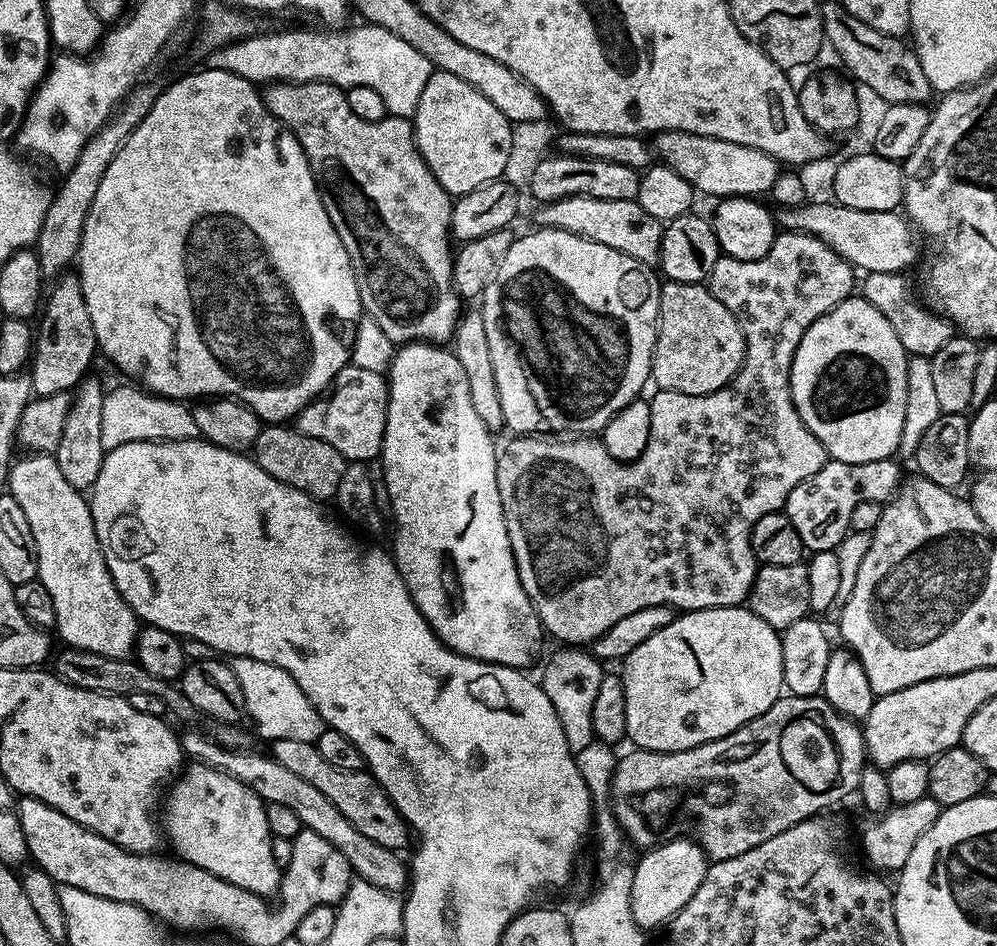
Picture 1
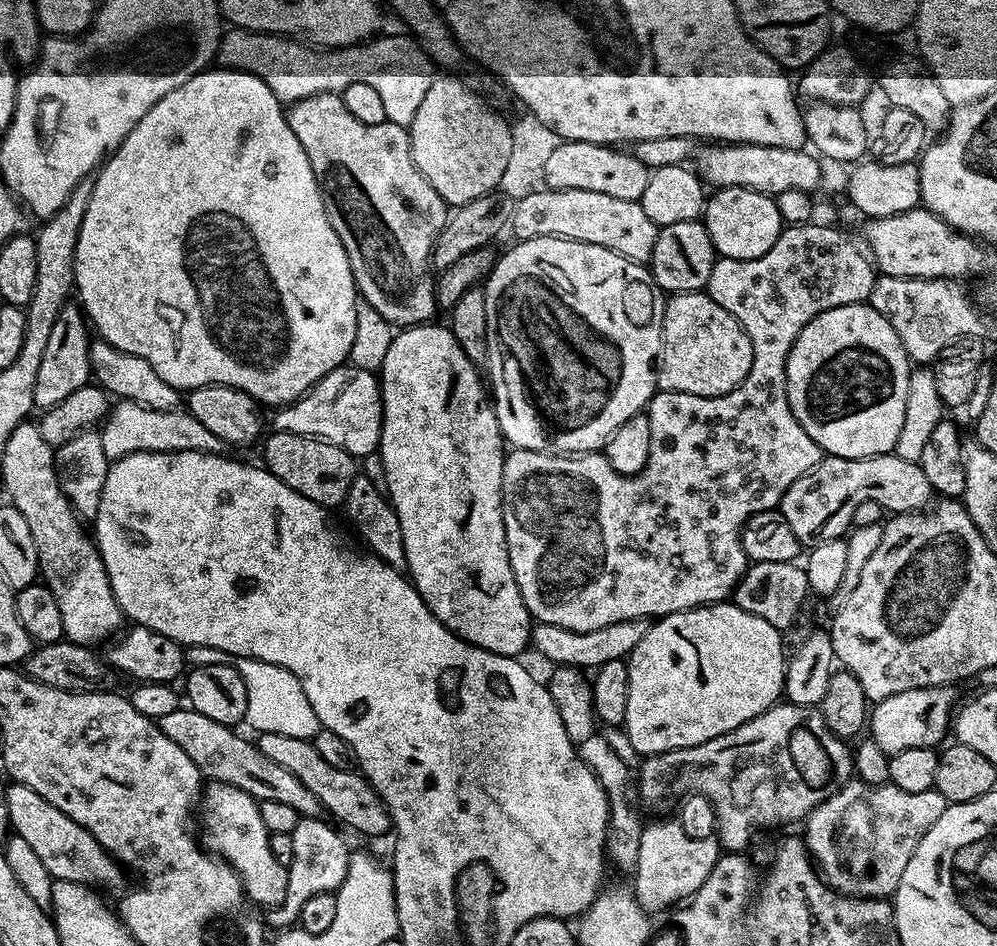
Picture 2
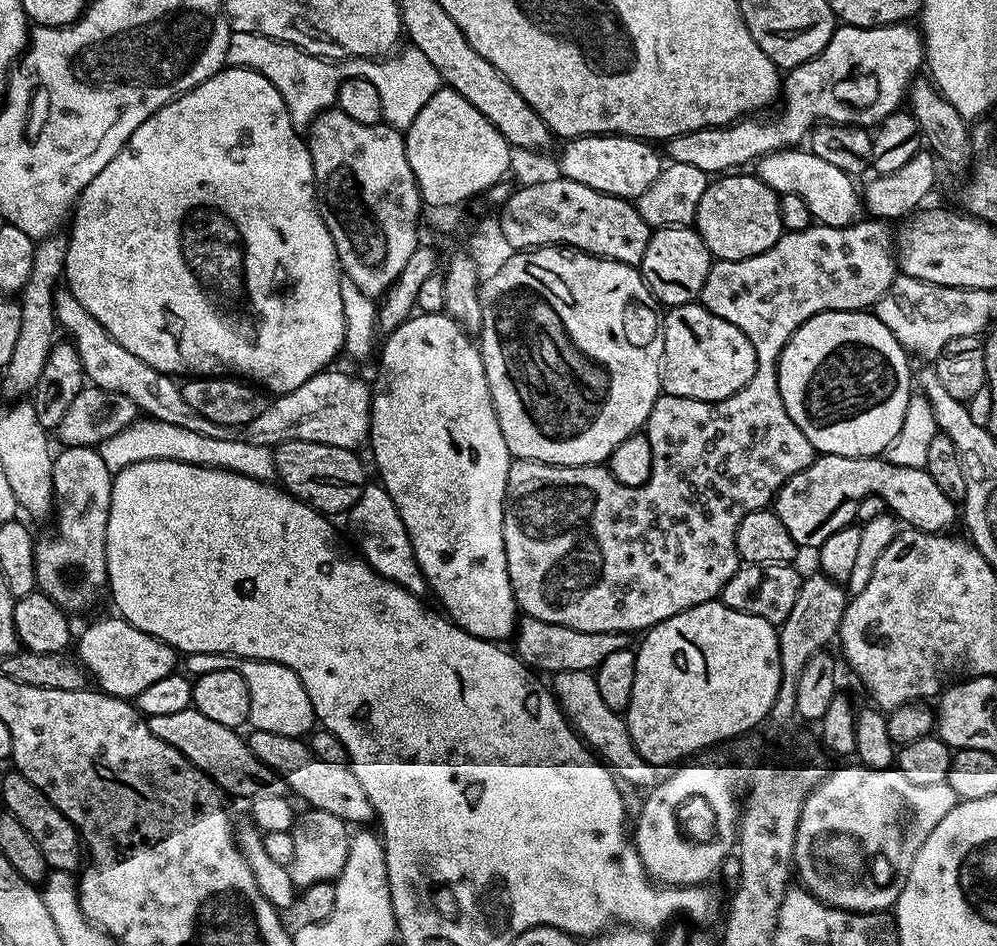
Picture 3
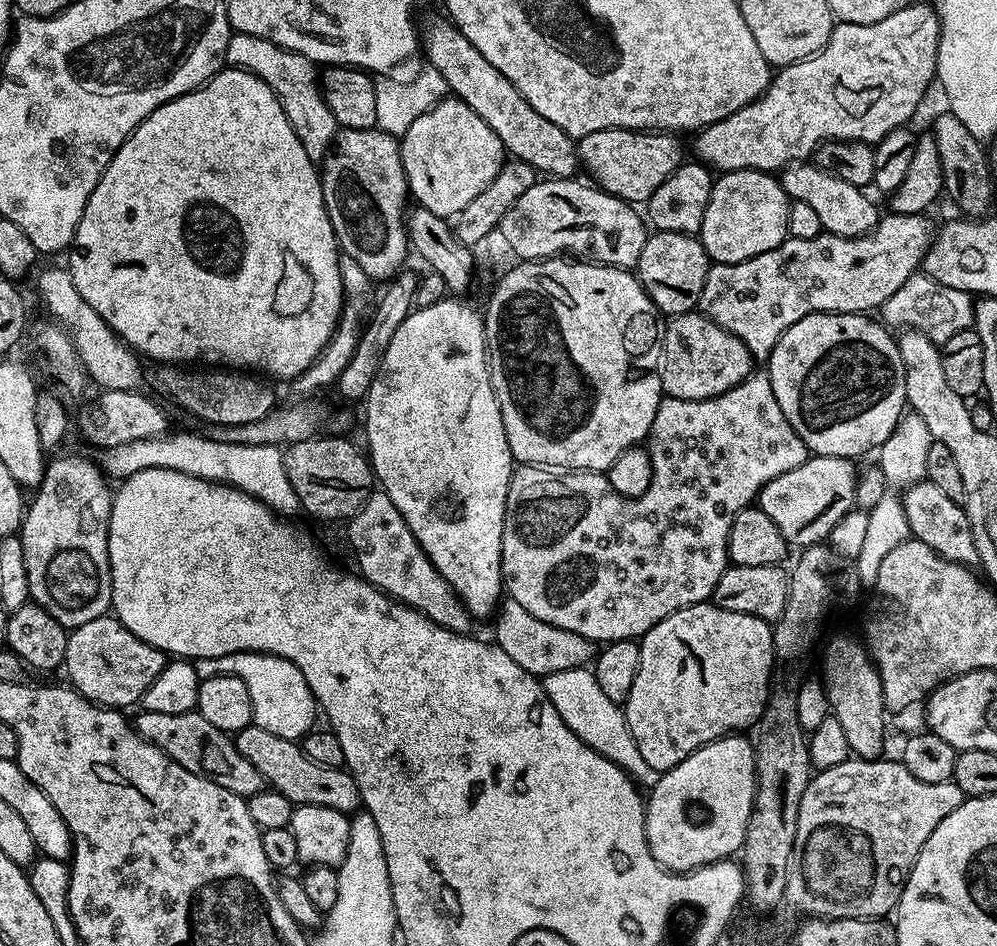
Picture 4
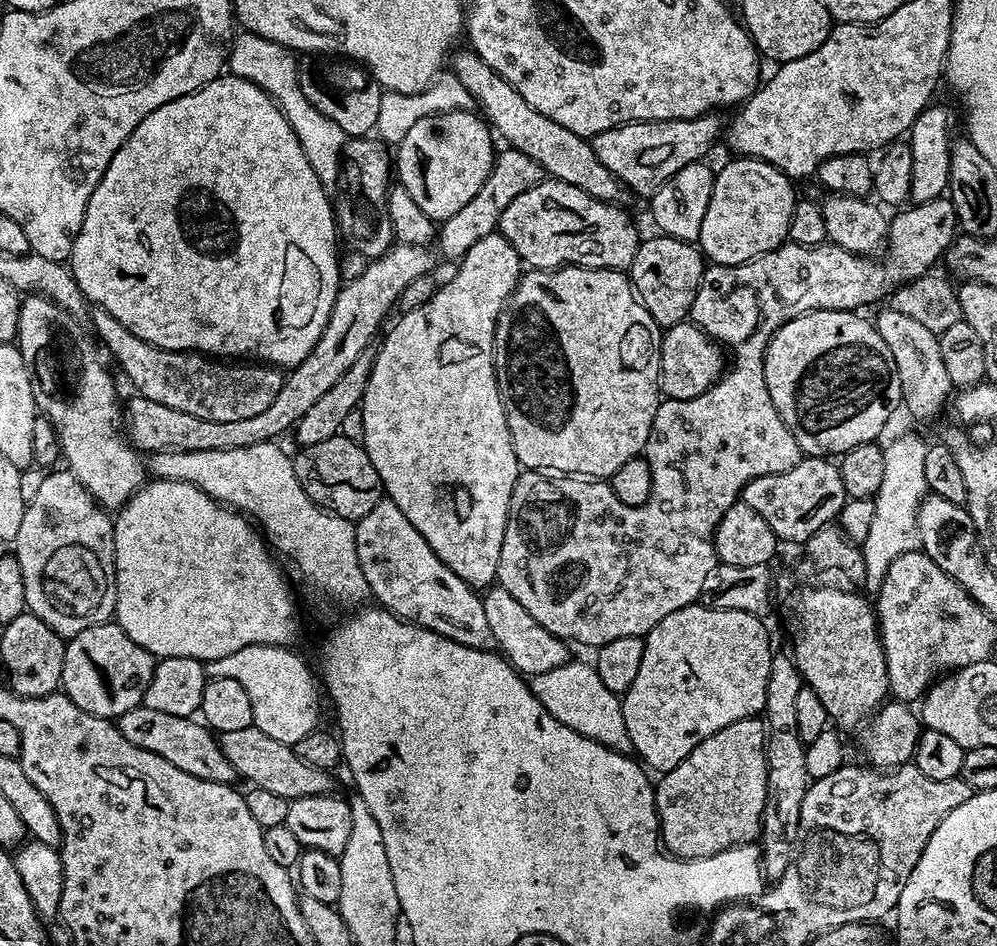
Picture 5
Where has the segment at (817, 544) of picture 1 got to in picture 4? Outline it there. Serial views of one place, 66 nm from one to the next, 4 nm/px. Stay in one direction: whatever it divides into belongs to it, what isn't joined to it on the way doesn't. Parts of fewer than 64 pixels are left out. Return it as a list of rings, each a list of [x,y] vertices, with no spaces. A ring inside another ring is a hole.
[[[809,455],[808,460],[802,462],[802,466],[786,470],[786,474],[774,478],[774,482],[766,482],[758,497],[758,506],[772,519],[774,526],[782,530],[782,538],[786,538],[789,545],[800,544],[799,547],[805,549],[812,544],[823,544],[834,530],[834,526],[838,526],[842,514],[852,511],[856,503],[854,490],[858,479],[858,468],[852,464],[855,463],[847,456]],[[927,478],[919,480],[917,484],[907,485],[903,489],[902,499],[908,530],[915,539],[926,542],[926,546],[933,548],[942,558],[950,562],[969,566],[979,565],[980,555],[974,546],[970,518],[961,501],[946,498],[946,493],[938,490],[938,486],[934,486],[934,482]]]

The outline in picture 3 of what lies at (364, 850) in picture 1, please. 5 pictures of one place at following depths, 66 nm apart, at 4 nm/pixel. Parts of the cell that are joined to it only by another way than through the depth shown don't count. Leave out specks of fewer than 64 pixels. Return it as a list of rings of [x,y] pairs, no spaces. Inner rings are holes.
[[[193,707],[178,710],[178,714],[150,716],[147,721],[154,738],[162,738],[166,746],[174,746],[178,754],[185,756],[198,771],[205,772],[229,797],[245,796],[245,801],[250,802],[269,794],[285,794],[284,780],[266,762],[254,758],[247,739],[237,729],[222,726]]]

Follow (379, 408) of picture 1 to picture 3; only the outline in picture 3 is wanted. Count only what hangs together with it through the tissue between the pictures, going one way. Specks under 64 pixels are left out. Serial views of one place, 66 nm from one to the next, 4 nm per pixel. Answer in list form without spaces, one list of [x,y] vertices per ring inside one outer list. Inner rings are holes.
[[[325,370],[314,374],[298,390],[279,393],[264,405],[262,414],[254,422],[246,422],[236,428],[232,440],[250,442],[275,449],[287,440],[322,442],[326,446],[342,446],[359,449],[359,444],[369,439],[372,431],[372,393],[369,385],[363,384],[348,372]]]

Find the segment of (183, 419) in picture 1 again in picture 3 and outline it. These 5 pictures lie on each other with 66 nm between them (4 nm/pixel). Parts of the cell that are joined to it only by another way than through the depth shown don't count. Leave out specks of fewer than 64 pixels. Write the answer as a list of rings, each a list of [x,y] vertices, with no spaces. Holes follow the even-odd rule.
[[[138,418],[130,426],[126,426],[126,430],[118,430],[118,434],[99,444],[98,451],[102,462],[106,462],[106,466],[114,474],[134,462],[147,460],[177,460],[207,468],[226,468],[229,472],[265,482],[271,481],[276,474],[271,448],[250,442],[208,438],[206,434],[198,434],[195,430],[186,430],[183,426],[174,426],[171,422],[151,418]]]

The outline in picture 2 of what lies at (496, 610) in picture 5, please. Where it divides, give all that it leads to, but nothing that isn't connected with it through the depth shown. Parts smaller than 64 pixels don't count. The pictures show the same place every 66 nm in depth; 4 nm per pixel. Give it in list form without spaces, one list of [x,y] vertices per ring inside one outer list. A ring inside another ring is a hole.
[[[647,619],[610,622],[610,626],[602,626],[602,630],[590,630],[589,632],[575,632],[553,624],[537,623],[533,627],[530,644],[533,649],[536,647],[538,655],[545,656],[549,660],[549,665],[595,670],[606,662],[624,660],[632,653],[634,646],[638,646],[638,642],[646,638],[649,627]]]

